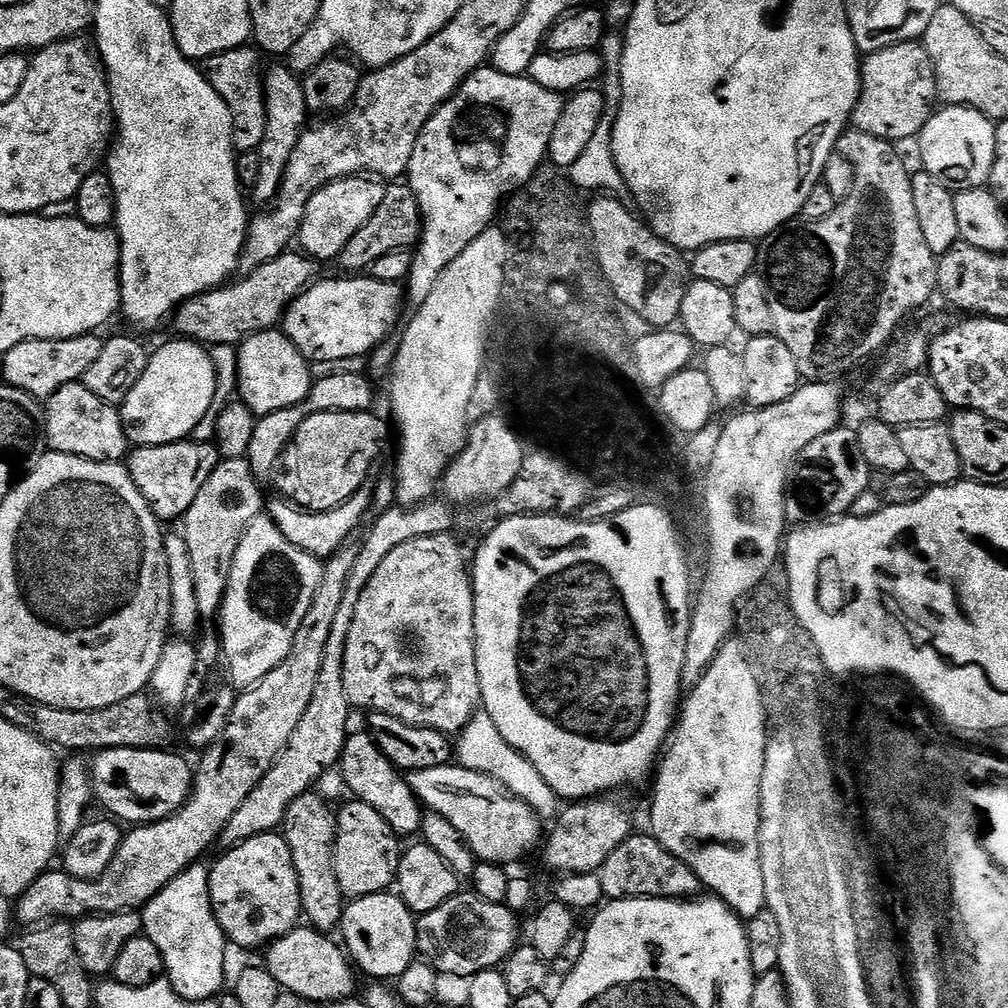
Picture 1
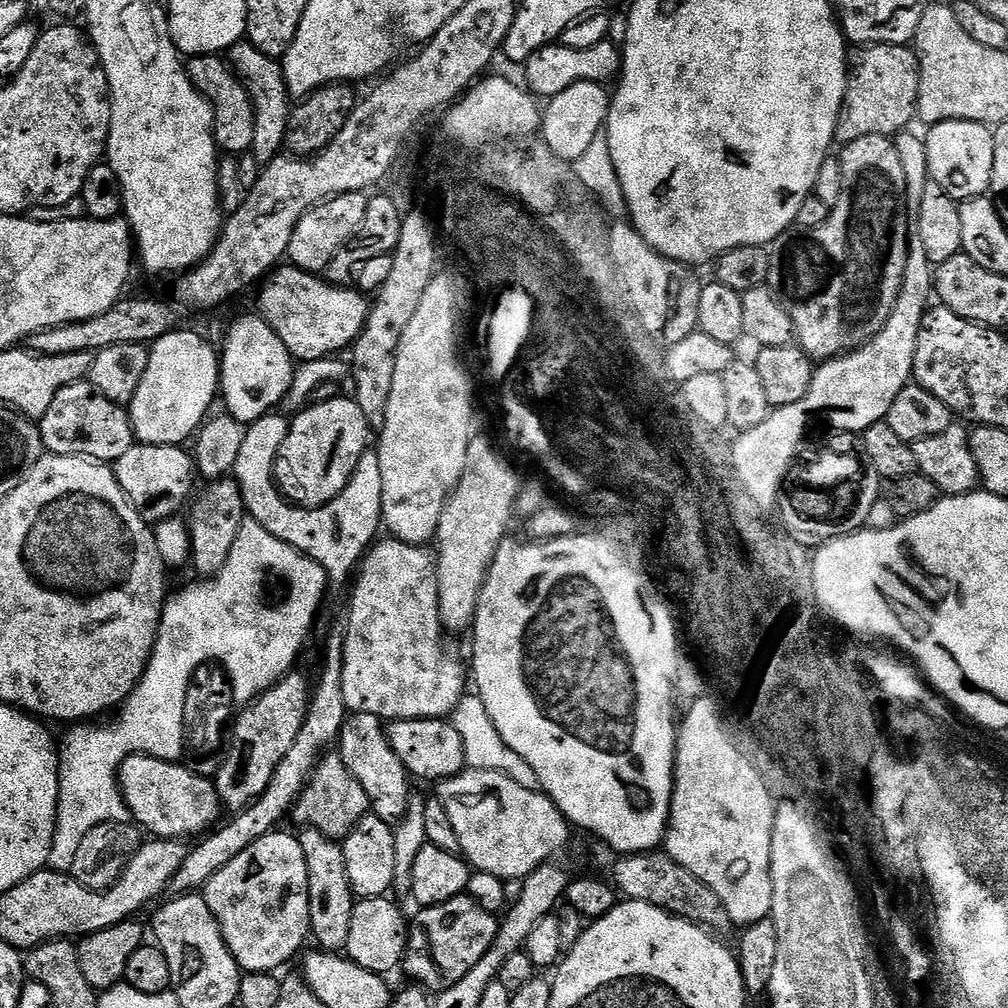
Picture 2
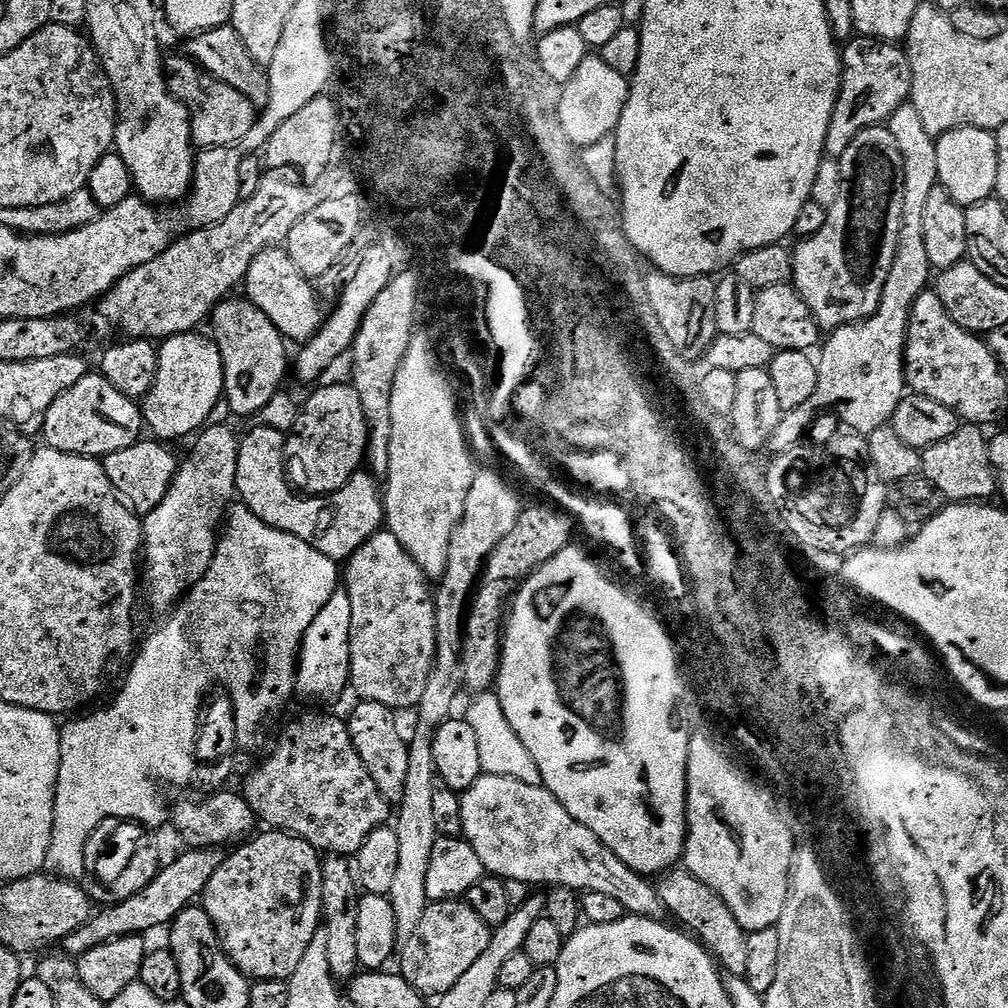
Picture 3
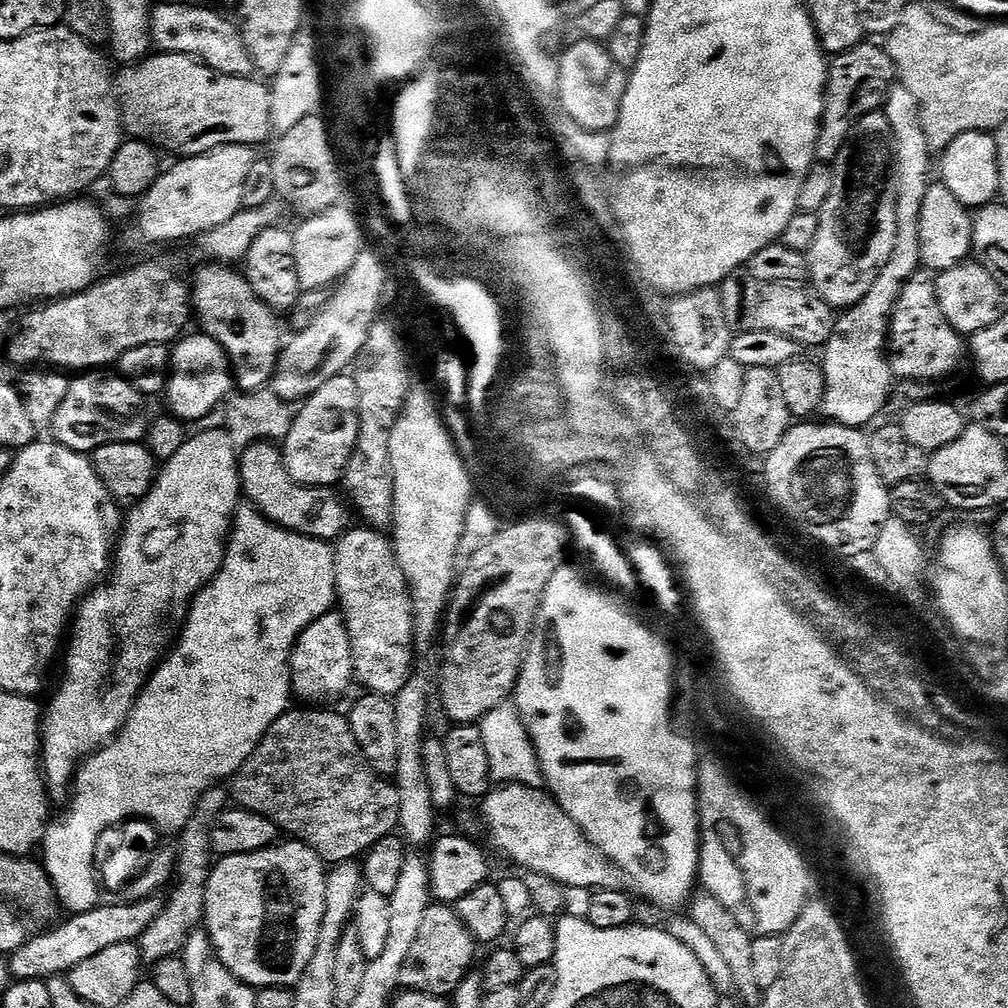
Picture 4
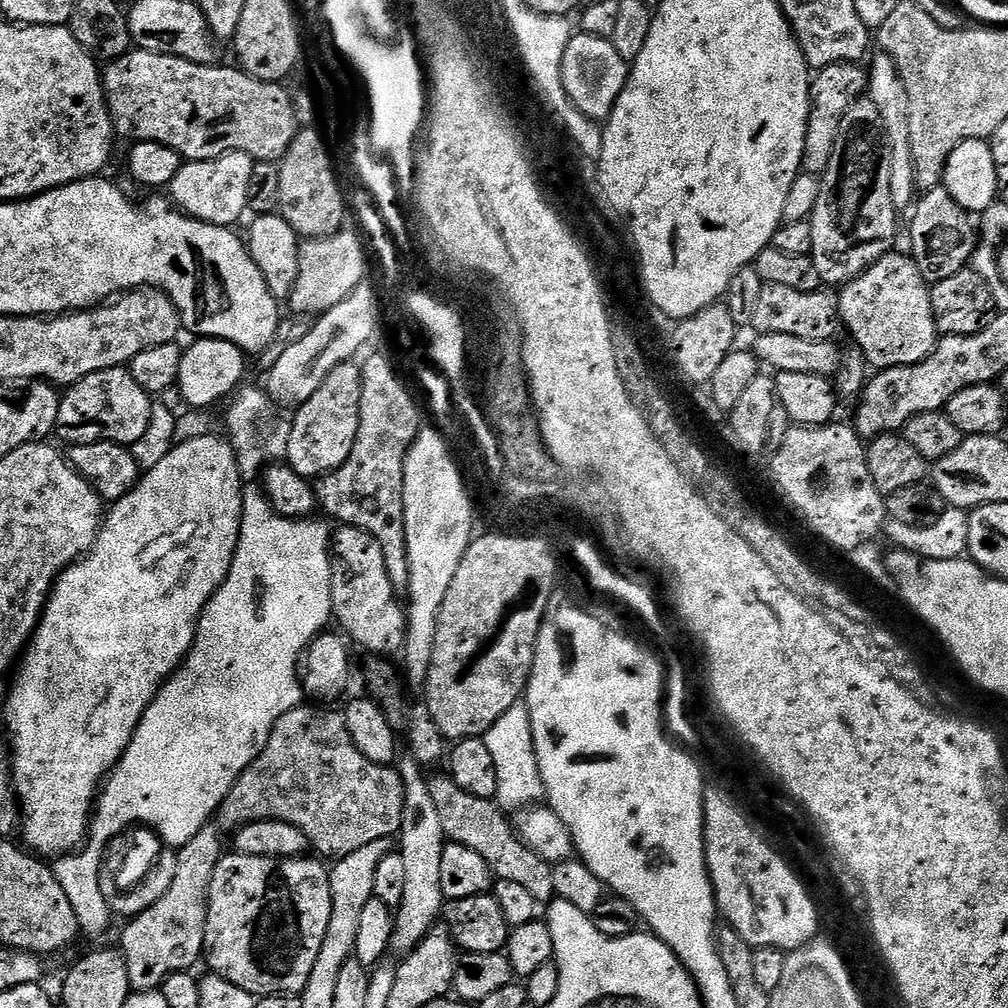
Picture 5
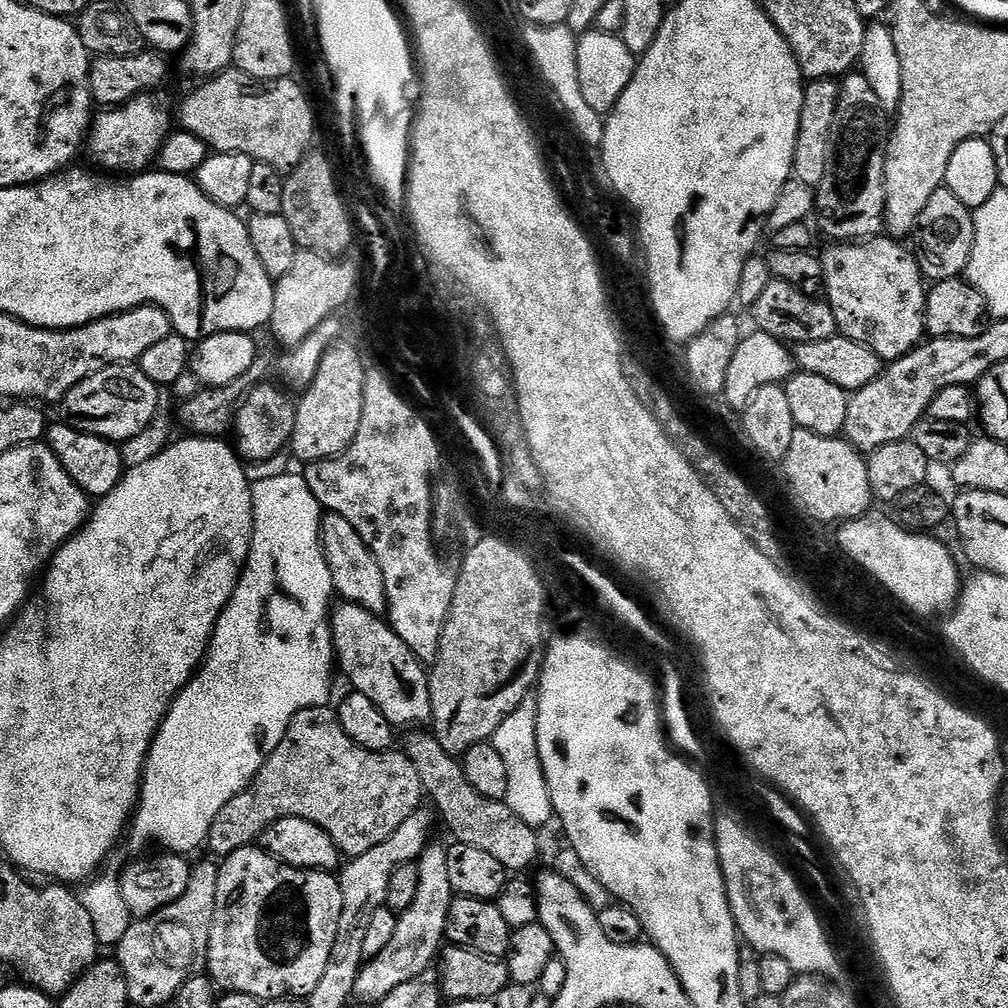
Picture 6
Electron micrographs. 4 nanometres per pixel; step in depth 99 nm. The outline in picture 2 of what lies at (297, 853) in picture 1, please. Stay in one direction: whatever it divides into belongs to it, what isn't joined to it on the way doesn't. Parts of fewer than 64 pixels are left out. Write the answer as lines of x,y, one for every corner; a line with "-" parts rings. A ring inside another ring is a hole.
304,828
299,833
302,852
306,854
306,864
310,874
310,936
317,940
319,947
326,952
343,953
350,938
350,918
354,918
354,906
358,897
352,893
350,874
346,874
346,858
341,841
332,840
317,828

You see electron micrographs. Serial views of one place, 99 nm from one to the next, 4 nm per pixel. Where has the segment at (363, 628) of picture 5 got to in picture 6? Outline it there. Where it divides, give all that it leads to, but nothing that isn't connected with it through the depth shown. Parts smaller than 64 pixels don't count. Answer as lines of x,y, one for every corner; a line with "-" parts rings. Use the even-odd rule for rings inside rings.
328,512
320,521
320,544
330,566
335,595
341,601
357,604
375,614
387,613
388,599
382,566
378,566
378,558
374,558
366,542
362,542
358,530
354,530
354,526
350,526
350,522
337,512

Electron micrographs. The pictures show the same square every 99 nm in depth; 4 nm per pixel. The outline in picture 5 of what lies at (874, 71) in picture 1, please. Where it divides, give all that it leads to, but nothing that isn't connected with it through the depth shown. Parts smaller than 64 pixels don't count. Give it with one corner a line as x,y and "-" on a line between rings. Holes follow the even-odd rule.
842,62
819,69
812,76
812,105
808,111
806,146
803,171
819,177
830,166
830,154
834,154
834,142
838,138
838,126
854,101
868,91
868,69
860,62

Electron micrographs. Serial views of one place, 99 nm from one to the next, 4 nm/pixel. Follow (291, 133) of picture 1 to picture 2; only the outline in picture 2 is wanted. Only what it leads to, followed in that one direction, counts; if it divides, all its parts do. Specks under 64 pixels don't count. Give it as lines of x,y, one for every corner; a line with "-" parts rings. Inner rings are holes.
247,38
229,48
226,59
231,64
232,71
244,83
244,89
250,94
256,111
251,155
259,158
261,165
269,164
275,156
281,155
285,147
289,134
288,123
292,120
294,111
294,98
286,86
284,65
277,57
262,54
262,50
258,50
258,46
254,46

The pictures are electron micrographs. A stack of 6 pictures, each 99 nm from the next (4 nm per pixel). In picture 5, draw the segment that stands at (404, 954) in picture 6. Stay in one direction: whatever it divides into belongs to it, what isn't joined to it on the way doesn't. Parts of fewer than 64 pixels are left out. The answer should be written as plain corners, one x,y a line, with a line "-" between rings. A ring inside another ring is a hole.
416,759
403,760
398,764
404,782
404,809
398,833
398,850
406,865
406,890
399,908
394,912
391,947
393,953
399,954
413,952
418,942
426,938
428,931
437,927
446,903
442,894
442,850
446,837
438,809
430,794
429,777

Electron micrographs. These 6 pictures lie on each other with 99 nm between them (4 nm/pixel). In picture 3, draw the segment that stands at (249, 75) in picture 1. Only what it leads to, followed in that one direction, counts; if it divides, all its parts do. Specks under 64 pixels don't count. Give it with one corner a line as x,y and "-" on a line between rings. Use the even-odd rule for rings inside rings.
184,54
167,57
166,75
170,91
188,107
192,119
192,143
197,149
226,148
250,134
258,119
258,109
234,90
234,86
226,86
226,82
214,78

